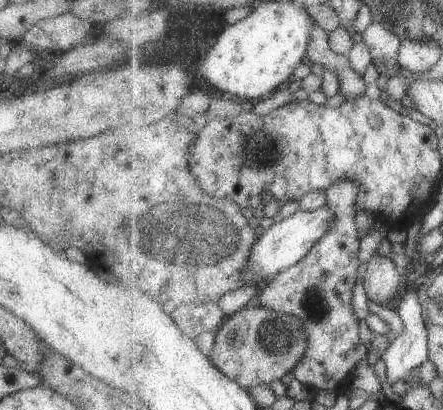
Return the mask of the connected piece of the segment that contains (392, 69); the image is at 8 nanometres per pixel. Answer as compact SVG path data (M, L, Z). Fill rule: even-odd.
M372 22L362 34L362 41L371 48L372 64L376 66L378 73L382 74L381 80L402 69L399 52L403 40L395 32L384 28L380 23Z

